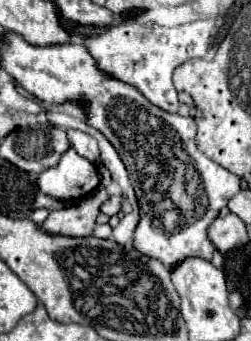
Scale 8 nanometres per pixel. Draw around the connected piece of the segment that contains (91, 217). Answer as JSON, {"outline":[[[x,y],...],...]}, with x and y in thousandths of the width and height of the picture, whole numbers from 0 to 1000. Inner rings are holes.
{"outline":[[[398,543],[351,578],[319,589],[319,601],[255,607],[231,619],[199,619],[183,648],[159,660],[167,677],[199,689],[255,695],[359,695],[382,660],[382,636],[398,625],[398,601],[430,584],[422,554]]]}

